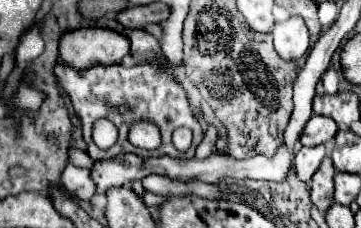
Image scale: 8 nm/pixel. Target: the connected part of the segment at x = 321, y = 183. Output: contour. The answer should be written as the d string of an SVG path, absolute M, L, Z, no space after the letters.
M326 157L318 171L312 177L312 203L320 209L326 211L334 203L334 167L332 159Z

